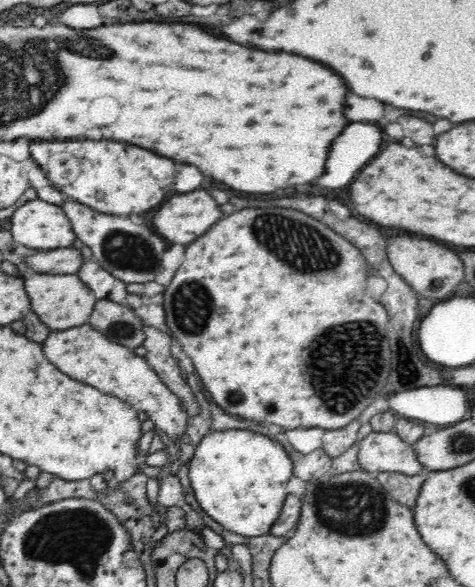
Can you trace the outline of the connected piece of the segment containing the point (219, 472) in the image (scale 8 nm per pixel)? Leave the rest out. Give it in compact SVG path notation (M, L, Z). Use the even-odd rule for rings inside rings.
M246 429L208 430L188 460L188 479L198 505L214 522L242 536L262 536L284 504L292 461L284 447Z

